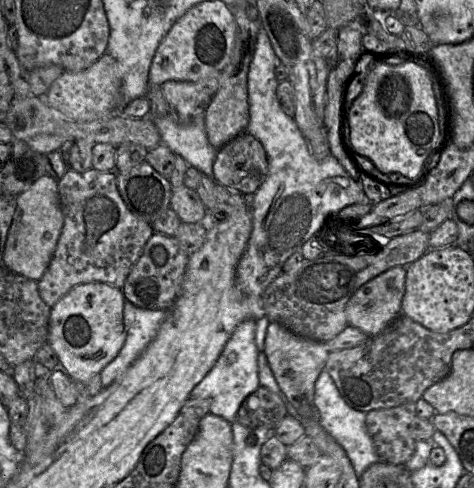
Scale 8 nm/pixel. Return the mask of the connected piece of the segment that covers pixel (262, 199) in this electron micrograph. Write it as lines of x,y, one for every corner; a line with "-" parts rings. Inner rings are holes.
263,27
258,31
254,54
247,75
249,103
249,124
246,132
254,136
263,146
268,159
268,175
258,191
251,196
252,232
247,246
236,267
236,284
246,293
262,296
268,285
283,272
283,265
294,253
301,251
302,245
314,236
330,213
337,214
351,204
369,202
359,181
353,179
340,162
328,155
318,161
309,152
307,142
299,130
294,117
287,116
281,109
276,90
276,55

